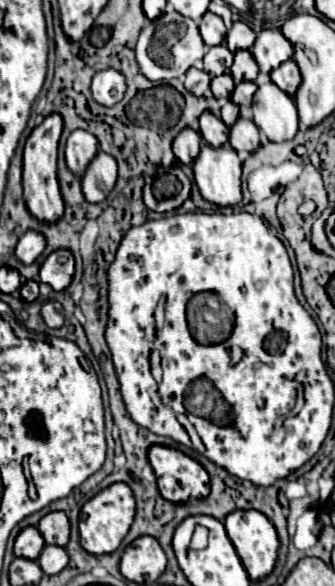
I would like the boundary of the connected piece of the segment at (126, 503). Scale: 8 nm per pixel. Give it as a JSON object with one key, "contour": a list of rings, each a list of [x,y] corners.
{"contour":[[[114,483],[106,489],[102,489],[96,497],[92,497],[88,503],[84,503],[80,511],[80,543],[90,555],[106,555],[120,547],[122,539],[132,527],[136,513],[134,495],[126,483]]]}

